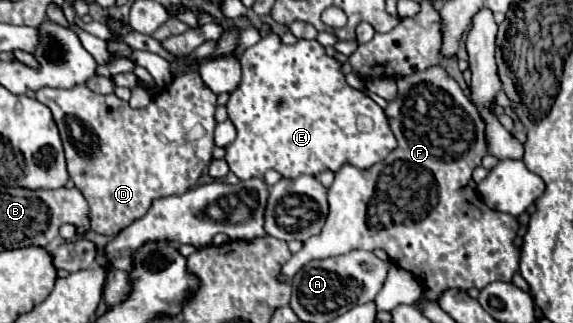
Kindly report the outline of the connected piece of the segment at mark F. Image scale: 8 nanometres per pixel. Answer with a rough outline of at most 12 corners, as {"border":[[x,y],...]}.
{"border":[[442,66],[396,80],[398,146],[344,164],[282,266],[382,248],[422,298],[518,272],[468,186],[486,124]]}

